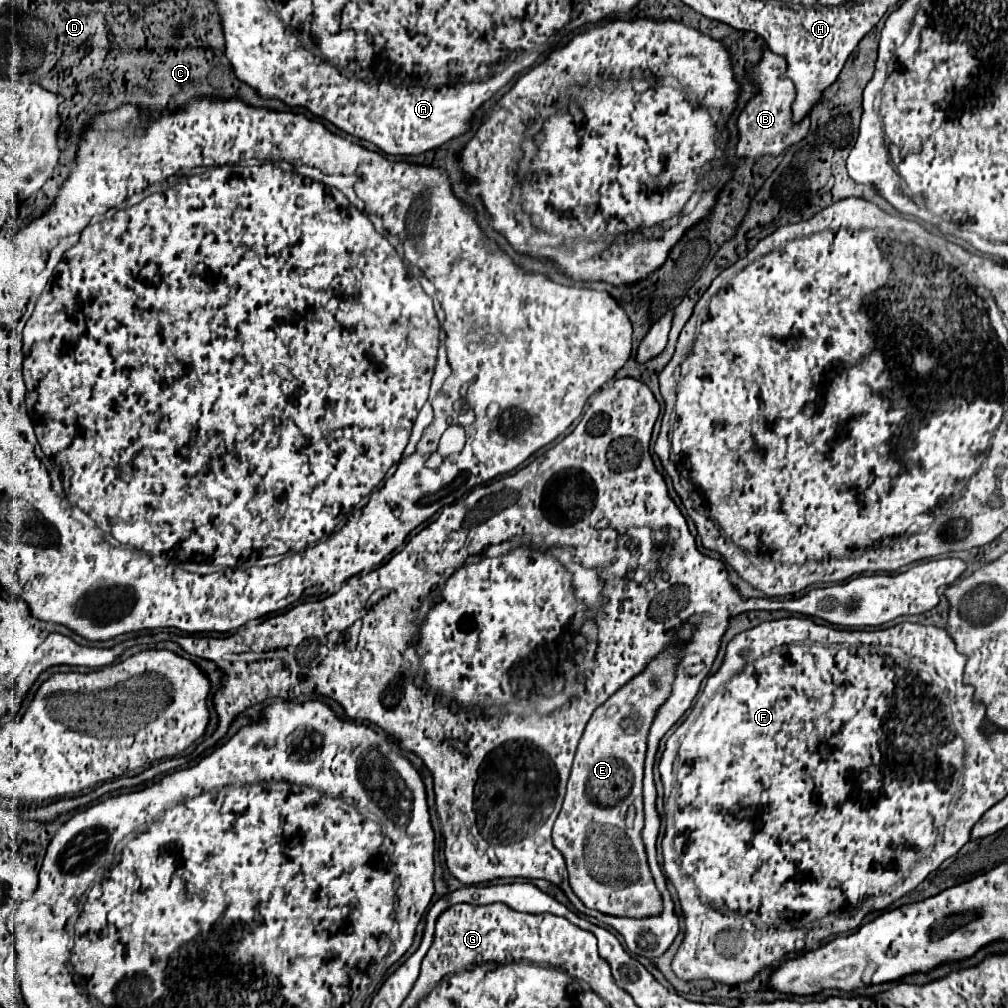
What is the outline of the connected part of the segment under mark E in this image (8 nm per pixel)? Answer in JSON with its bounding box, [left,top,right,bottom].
[553,624,695,918]

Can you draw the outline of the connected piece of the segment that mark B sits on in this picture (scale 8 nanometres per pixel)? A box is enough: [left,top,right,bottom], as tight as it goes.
[737,48,809,156]

